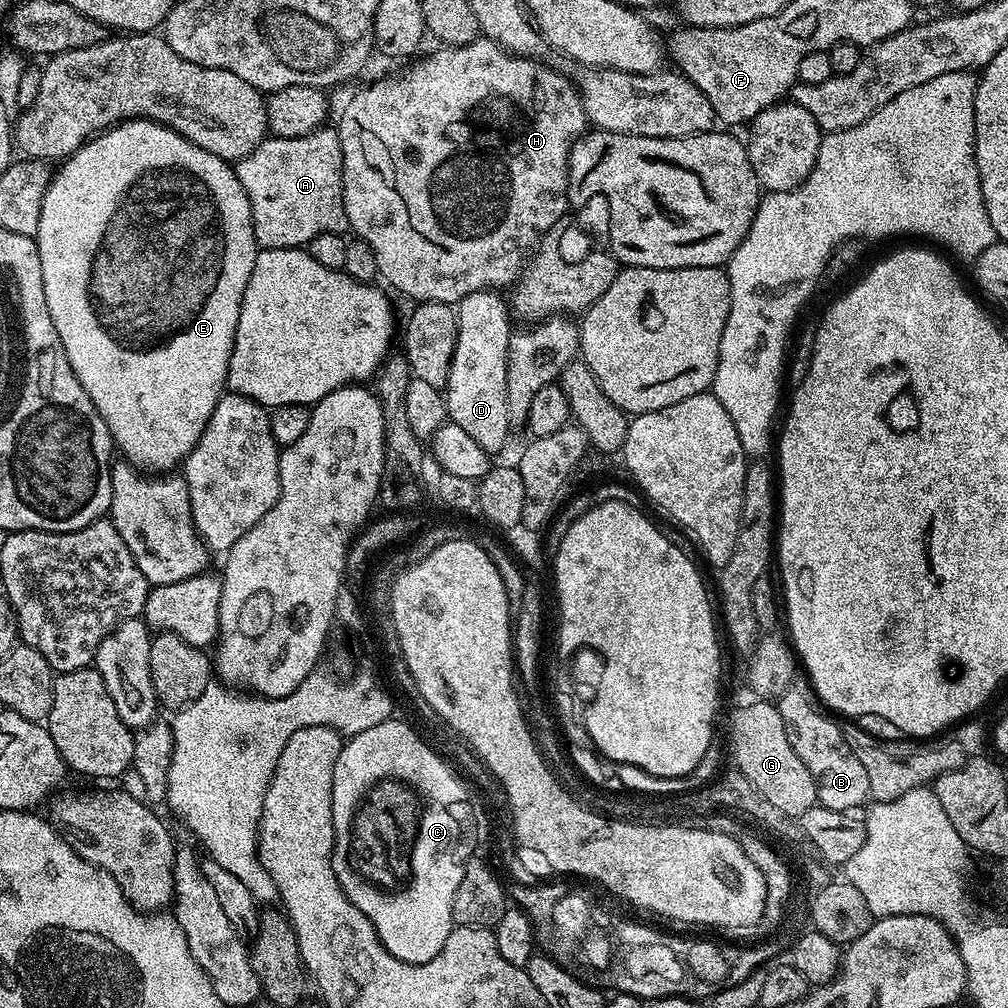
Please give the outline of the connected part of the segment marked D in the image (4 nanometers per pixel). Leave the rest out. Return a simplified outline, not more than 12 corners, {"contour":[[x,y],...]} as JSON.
{"contour":[[499,291],[456,311],[448,420],[482,450],[504,448],[514,331]]}

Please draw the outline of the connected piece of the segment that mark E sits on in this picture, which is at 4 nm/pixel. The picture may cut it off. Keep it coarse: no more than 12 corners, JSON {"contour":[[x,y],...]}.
{"contour":[[122,120],[34,239],[121,457],[171,473],[258,245],[229,161]]}

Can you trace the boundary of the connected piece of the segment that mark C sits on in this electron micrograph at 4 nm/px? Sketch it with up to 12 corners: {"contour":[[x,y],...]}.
{"contour":[[399,718],[347,737],[332,869],[430,962],[473,859],[468,788]]}

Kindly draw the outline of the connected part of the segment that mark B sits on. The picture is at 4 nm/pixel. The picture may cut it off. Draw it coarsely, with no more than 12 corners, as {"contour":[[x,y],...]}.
{"contour":[[799,686],[775,701],[819,807],[852,812],[870,778]]}

